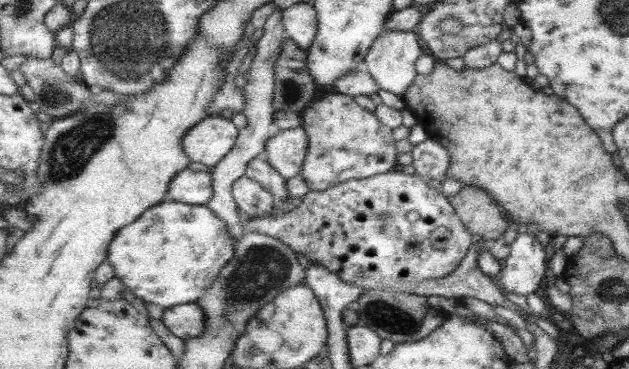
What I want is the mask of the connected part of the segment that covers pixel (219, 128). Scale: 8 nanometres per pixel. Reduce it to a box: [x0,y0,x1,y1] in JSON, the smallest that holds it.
[185,115,240,166]

